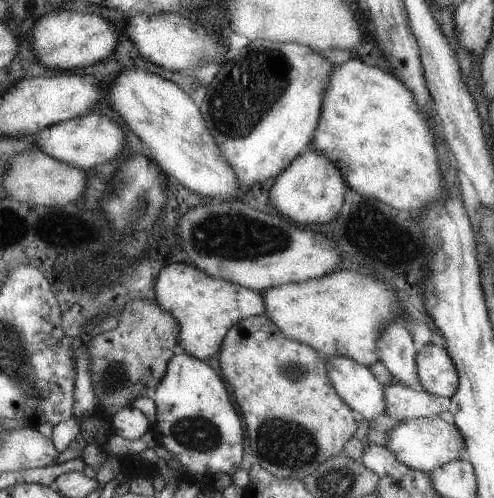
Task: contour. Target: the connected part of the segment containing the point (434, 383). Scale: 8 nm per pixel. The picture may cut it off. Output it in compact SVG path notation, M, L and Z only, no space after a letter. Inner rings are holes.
M427 343L416 356L420 389L446 401L453 396L459 384L452 358L445 348Z

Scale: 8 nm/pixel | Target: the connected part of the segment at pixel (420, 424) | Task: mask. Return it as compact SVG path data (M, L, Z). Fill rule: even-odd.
M439 416L399 421L390 428L387 436L384 447L389 448L400 463L426 473L449 461L459 459L459 450L465 444L463 434L456 425L445 422Z

